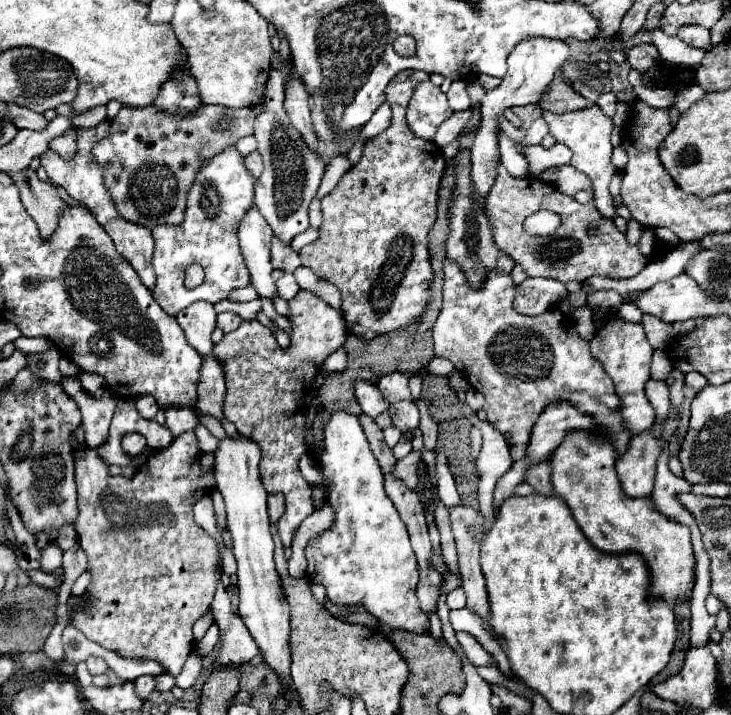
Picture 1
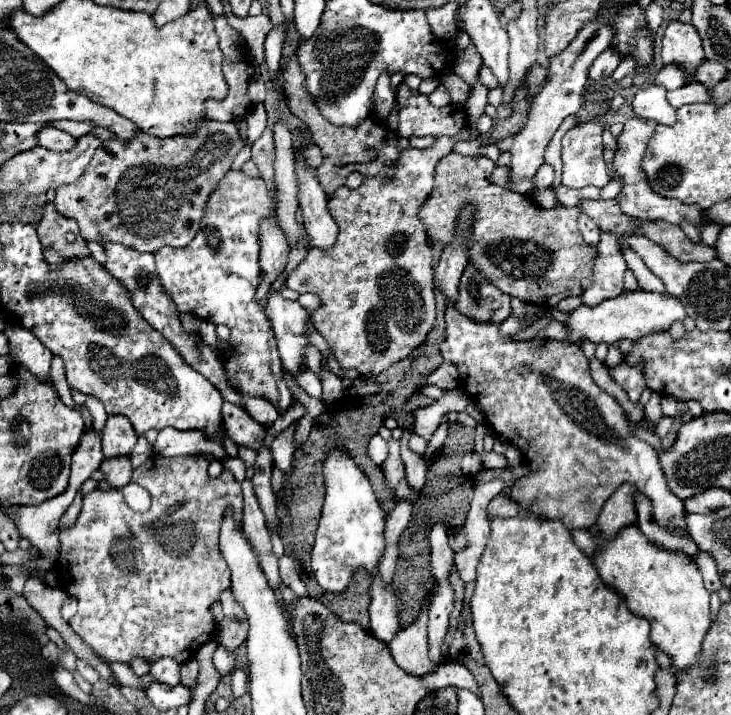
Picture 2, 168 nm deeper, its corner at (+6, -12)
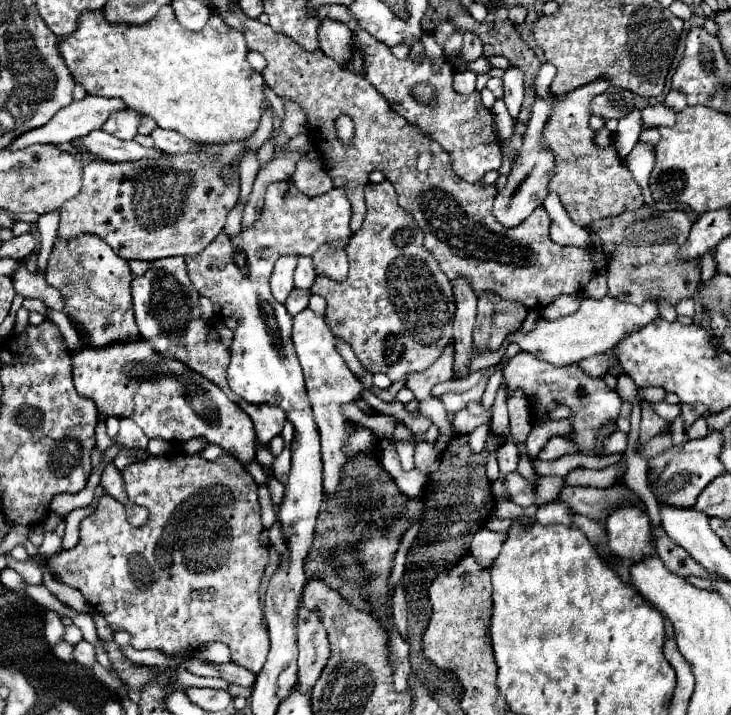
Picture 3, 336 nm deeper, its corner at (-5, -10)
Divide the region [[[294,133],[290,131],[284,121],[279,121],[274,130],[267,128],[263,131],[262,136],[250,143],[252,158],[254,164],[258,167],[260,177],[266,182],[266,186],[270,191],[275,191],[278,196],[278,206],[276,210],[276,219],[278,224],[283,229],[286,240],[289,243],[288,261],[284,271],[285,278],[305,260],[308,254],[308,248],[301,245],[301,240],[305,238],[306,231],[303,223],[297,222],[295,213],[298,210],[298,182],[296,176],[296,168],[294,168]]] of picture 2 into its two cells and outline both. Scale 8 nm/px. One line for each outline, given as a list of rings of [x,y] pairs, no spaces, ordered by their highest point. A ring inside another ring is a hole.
[[[279,121],[274,127],[274,179],[275,179],[275,193],[278,196],[278,206],[276,210],[276,219],[278,224],[283,229],[283,233],[286,236],[286,240],[289,243],[288,261],[284,271],[285,278],[289,277],[289,274],[305,260],[308,254],[308,248],[301,245],[301,240],[305,238],[306,231],[303,227],[303,223],[297,222],[295,213],[298,210],[298,182],[296,176],[296,168],[294,168],[294,147],[295,137],[294,133],[290,131],[284,121]]]
[[[267,128],[263,131],[262,136],[249,144],[252,151],[254,164],[258,167],[260,177],[266,182],[270,191],[275,191],[274,179],[274,131]]]

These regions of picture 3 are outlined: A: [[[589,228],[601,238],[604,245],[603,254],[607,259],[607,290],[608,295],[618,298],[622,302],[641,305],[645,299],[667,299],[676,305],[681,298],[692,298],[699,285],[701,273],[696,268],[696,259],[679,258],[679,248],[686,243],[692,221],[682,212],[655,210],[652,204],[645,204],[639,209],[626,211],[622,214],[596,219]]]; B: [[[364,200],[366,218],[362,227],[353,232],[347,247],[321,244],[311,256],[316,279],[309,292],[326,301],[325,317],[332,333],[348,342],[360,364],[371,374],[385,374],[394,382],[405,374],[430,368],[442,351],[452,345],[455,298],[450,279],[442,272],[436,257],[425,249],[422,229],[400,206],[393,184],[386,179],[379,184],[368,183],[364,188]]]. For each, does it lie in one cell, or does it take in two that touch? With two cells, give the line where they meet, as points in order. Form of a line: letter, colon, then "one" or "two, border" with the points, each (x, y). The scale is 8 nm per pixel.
A: one
B: two, border (347, 247), (348, 270), (344, 279), (338, 281), (321, 273), (316, 275)

